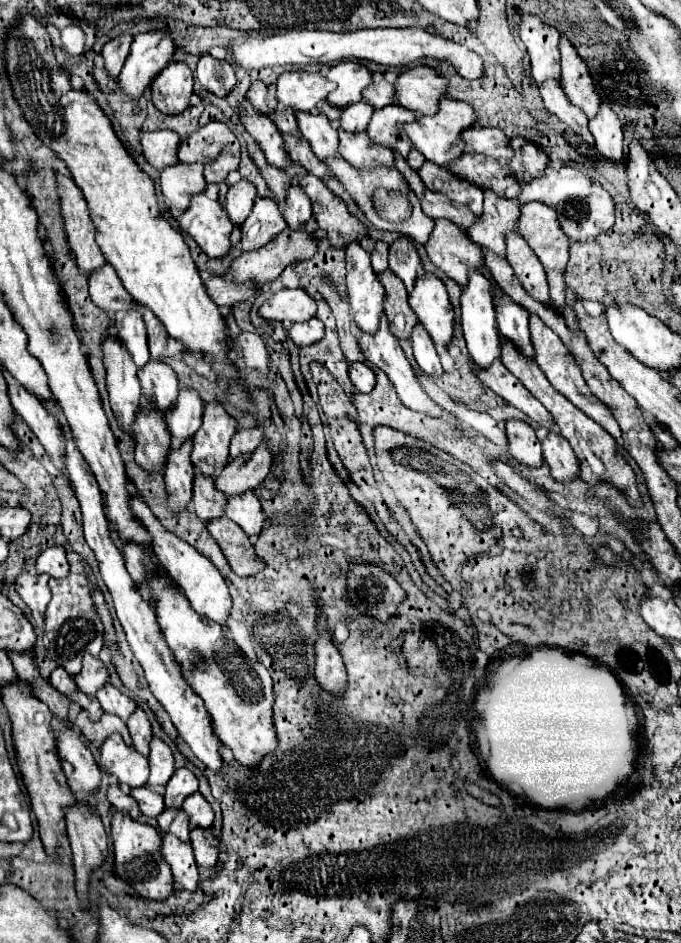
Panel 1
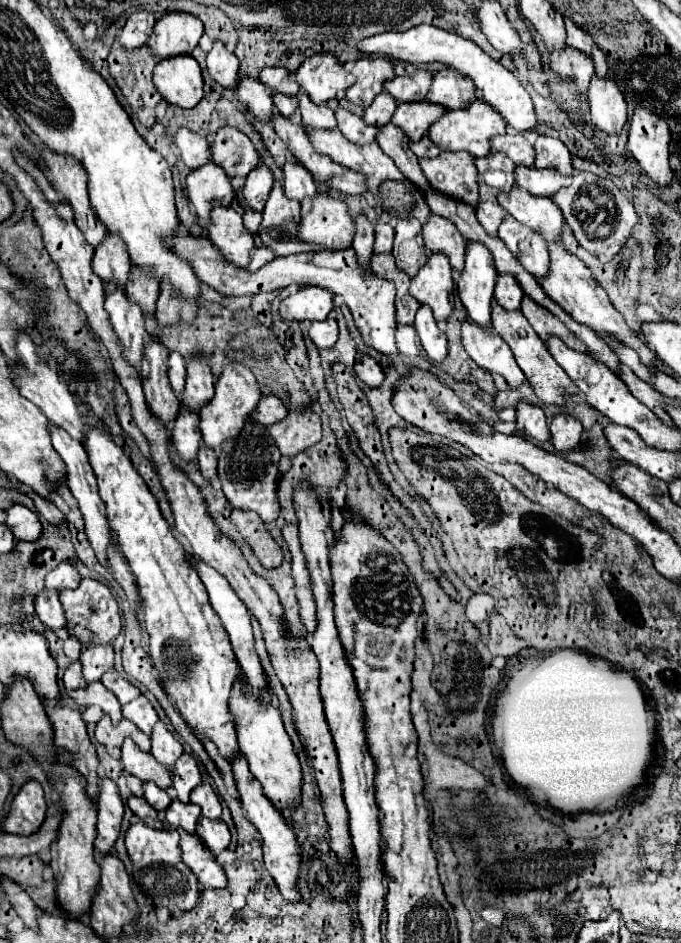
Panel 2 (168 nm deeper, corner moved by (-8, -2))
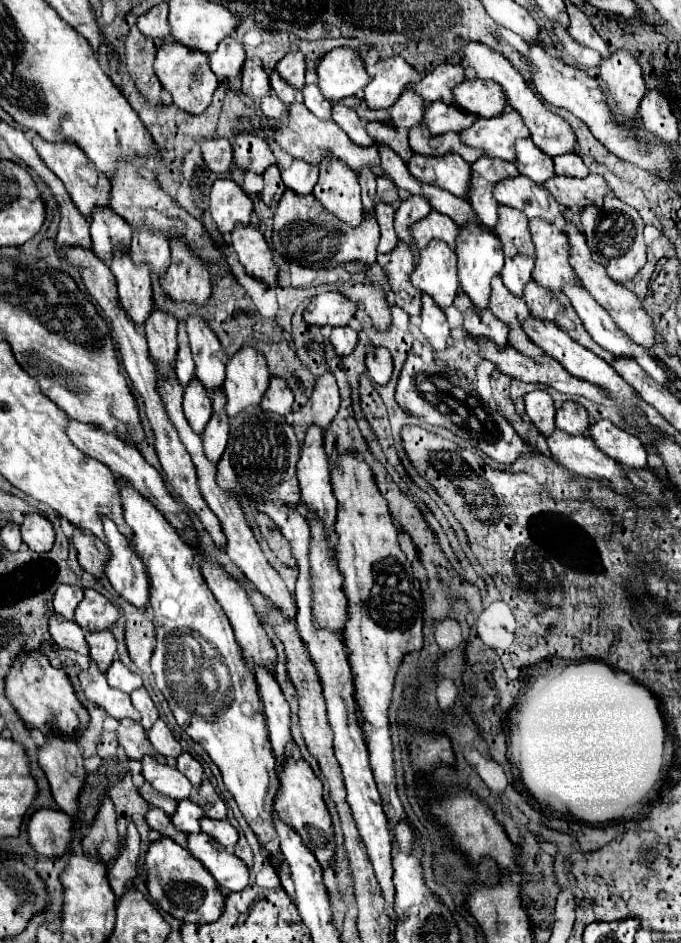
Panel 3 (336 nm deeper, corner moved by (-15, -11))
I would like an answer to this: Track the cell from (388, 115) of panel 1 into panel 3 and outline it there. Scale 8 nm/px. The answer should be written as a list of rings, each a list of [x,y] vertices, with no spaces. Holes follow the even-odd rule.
[[[430,103],[424,111],[422,125],[432,133],[432,135],[442,135],[442,133],[458,133],[462,129],[468,129],[476,121],[476,115],[468,115],[462,109],[446,103]]]

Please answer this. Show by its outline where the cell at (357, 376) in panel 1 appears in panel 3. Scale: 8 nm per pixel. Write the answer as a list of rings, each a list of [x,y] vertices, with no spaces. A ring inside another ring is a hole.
[[[382,347],[370,349],[366,353],[366,369],[374,383],[386,385],[392,377],[392,357],[390,357],[388,349],[382,349]]]

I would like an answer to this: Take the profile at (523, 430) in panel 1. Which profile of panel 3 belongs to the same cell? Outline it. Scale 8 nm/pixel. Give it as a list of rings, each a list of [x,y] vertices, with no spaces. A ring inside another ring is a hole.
[[[532,391],[524,395],[526,415],[532,425],[546,437],[554,431],[554,401],[546,391]]]

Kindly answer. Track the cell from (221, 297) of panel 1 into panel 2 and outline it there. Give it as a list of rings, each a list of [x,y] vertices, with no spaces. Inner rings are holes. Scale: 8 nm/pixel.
[[[183,230],[183,234],[173,234],[165,238],[171,252],[179,254],[183,260],[187,260],[197,274],[199,280],[213,286],[221,296],[247,296],[247,294],[259,294],[259,292],[273,292],[287,288],[291,284],[295,286],[321,286],[327,288],[339,296],[343,296],[345,304],[349,306],[355,324],[361,330],[367,330],[363,340],[367,346],[373,346],[383,356],[397,356],[395,346],[395,286],[391,280],[385,280],[377,276],[371,266],[361,268],[357,254],[353,248],[337,250],[337,252],[315,252],[315,254],[293,254],[285,258],[275,258],[273,262],[265,264],[257,272],[249,272],[245,268],[239,268],[223,258],[223,254],[213,246],[209,238],[193,236]]]

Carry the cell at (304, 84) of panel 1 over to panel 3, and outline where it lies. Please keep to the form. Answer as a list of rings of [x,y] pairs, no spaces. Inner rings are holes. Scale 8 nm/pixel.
[[[338,47],[326,53],[320,59],[316,73],[322,95],[332,103],[356,95],[370,83],[364,63],[352,47]]]

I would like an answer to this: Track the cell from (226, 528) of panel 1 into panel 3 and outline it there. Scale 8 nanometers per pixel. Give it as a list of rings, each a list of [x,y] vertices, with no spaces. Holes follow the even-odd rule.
[[[256,513],[254,515],[254,521],[262,533],[262,537],[266,539],[268,547],[274,551],[274,555],[286,565],[286,567],[296,567],[296,561],[292,559],[292,553],[290,553],[290,545],[288,541],[282,537],[282,533],[276,529],[276,525],[272,523],[272,519],[264,513]]]

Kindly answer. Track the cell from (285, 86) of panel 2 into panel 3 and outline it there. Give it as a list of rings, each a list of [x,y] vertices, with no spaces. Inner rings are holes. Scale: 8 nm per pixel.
[[[290,51],[286,57],[280,59],[276,65],[278,75],[296,91],[302,91],[304,87],[304,55],[300,51]]]

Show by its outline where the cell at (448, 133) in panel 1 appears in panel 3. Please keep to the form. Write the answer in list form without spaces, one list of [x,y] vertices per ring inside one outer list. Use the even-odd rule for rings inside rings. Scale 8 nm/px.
[[[510,111],[490,119],[480,117],[474,121],[472,127],[460,131],[458,135],[464,145],[482,149],[488,157],[514,161],[514,141],[520,137],[528,137],[528,129],[524,127],[520,115],[516,111]]]

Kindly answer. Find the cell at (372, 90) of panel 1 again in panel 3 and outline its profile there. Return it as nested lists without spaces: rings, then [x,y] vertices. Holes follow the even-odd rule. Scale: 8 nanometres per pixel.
[[[442,63],[438,65],[434,71],[426,73],[422,77],[422,81],[414,87],[414,91],[426,101],[426,103],[434,103],[434,101],[442,101],[442,103],[452,103],[452,89],[456,87],[456,83],[464,81],[464,67],[462,65],[454,65],[454,63]]]

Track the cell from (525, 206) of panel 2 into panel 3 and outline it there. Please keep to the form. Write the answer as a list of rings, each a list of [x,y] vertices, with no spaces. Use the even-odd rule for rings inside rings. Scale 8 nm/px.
[[[524,175],[498,183],[494,187],[494,197],[500,205],[508,205],[522,211],[528,219],[540,217],[554,223],[562,215],[556,199],[552,199],[552,195],[544,191],[542,185],[534,183]]]

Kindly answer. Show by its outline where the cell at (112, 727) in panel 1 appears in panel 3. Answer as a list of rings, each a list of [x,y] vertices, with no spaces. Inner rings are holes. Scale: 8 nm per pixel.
[[[124,719],[124,721],[120,721],[120,727],[118,727],[116,735],[118,735],[118,745],[124,749],[124,753],[130,759],[142,759],[144,755],[152,755],[160,763],[166,763],[166,759],[162,755],[158,755],[156,749],[148,743],[146,731],[142,729],[140,723]]]

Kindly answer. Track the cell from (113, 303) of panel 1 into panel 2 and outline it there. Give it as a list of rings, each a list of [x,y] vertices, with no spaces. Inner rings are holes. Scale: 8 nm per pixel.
[[[105,234],[101,244],[95,248],[93,254],[93,270],[99,274],[105,282],[117,282],[125,284],[129,276],[131,260],[129,252],[125,252],[125,242],[119,234]]]

